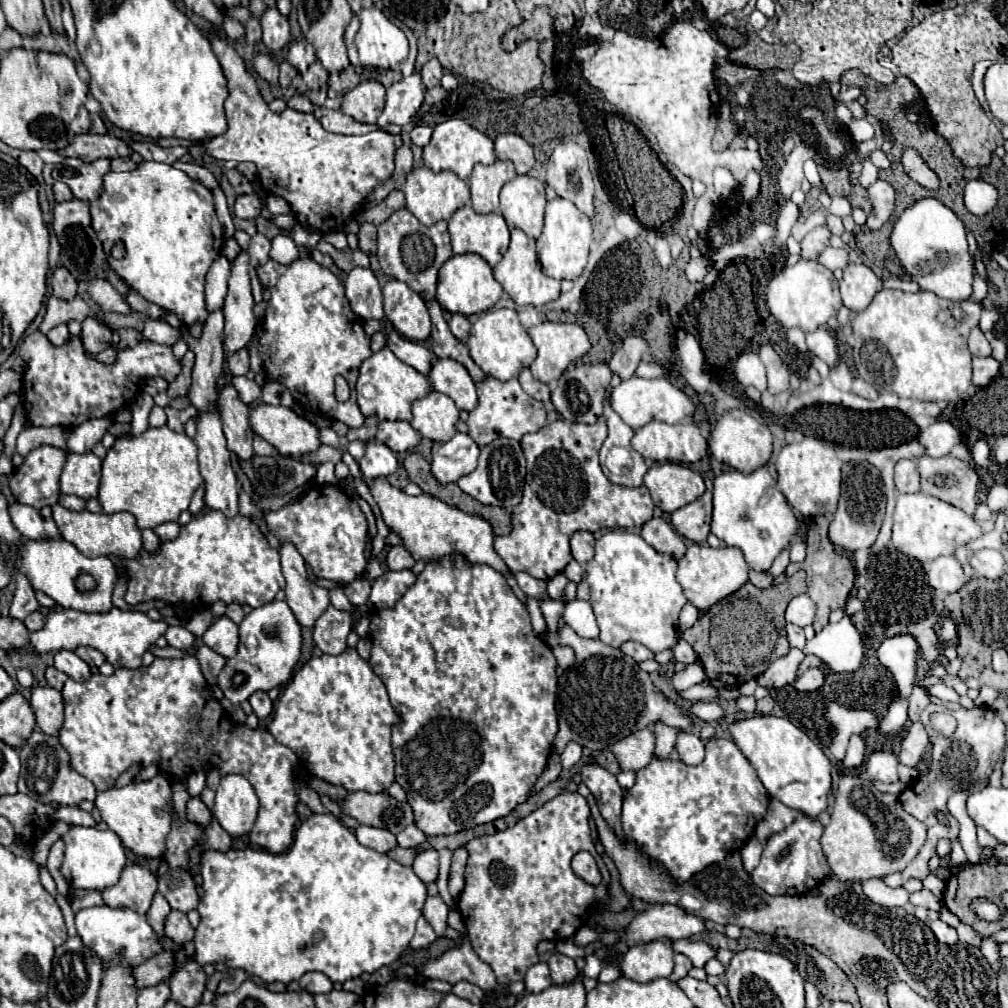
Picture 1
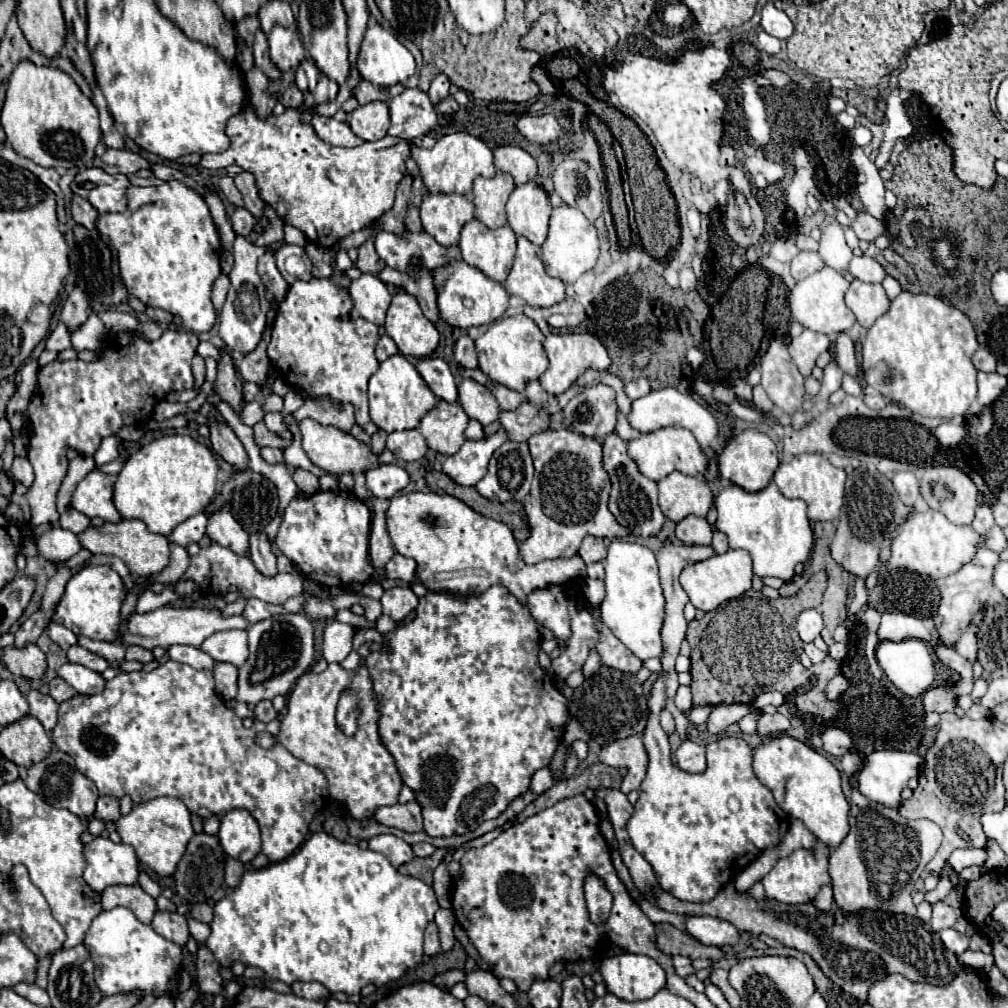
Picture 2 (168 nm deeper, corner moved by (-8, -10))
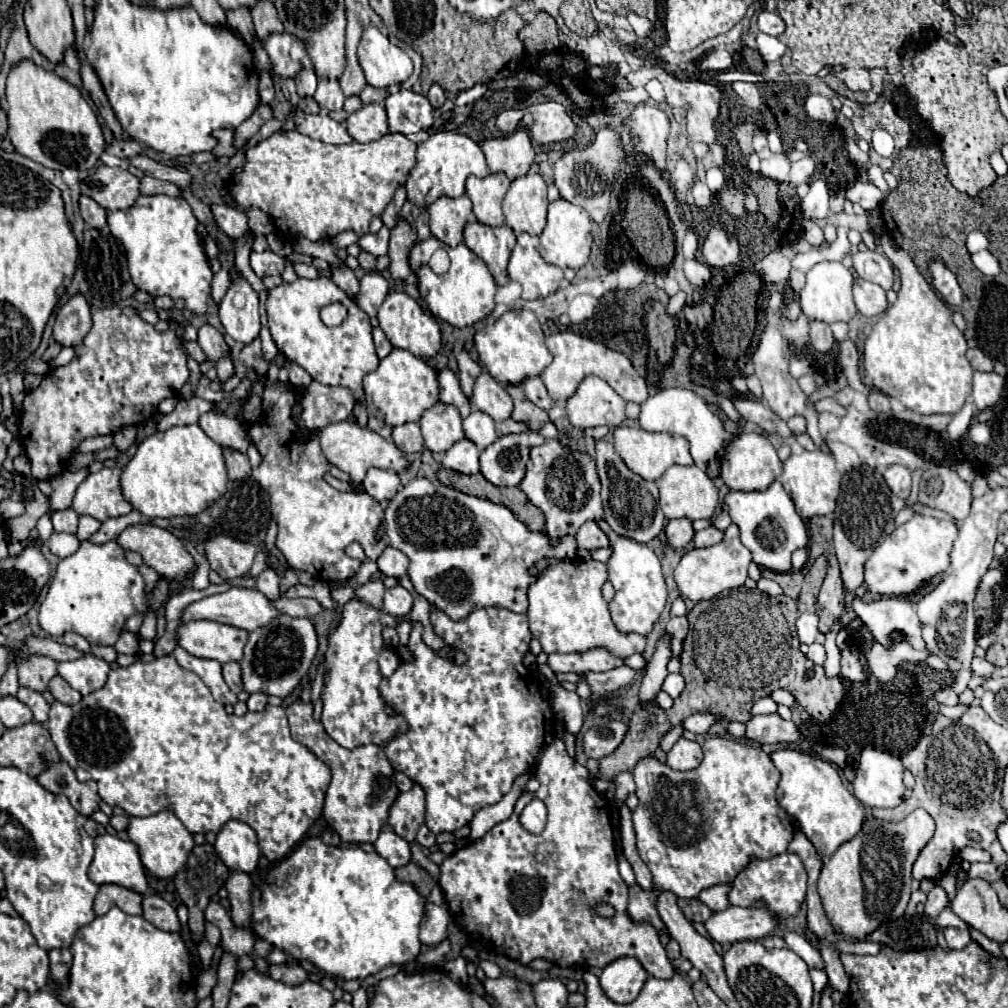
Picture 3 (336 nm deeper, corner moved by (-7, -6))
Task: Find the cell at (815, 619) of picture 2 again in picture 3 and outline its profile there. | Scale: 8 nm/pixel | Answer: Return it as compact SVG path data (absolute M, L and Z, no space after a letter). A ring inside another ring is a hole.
M805 611L799 615L797 619L797 635L799 635L799 641L801 643L807 643L811 645L819 633L819 617L813 613L813 611Z

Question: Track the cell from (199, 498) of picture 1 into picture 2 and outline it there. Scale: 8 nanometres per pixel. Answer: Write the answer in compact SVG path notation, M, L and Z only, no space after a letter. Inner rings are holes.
M198 513L198 515L194 515L194 517L190 517L188 521L180 523L180 525L168 535L168 539L170 539L172 543L180 545L180 547L188 547L190 543L198 543L198 541L204 537L206 523L208 523L206 515Z

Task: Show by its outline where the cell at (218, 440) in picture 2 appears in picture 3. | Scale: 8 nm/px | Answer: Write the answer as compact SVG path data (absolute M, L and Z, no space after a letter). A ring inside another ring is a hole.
M223 447L223 455L225 455L225 465L227 465L227 473L229 473L231 481L245 479L251 475L251 465L249 465L247 453Z

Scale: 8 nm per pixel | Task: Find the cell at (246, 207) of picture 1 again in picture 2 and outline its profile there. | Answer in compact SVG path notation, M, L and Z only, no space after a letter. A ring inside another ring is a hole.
M236 209L230 217L232 221L232 229L236 235L242 235L242 237L248 237L256 225L256 217L252 217L252 213L248 209Z

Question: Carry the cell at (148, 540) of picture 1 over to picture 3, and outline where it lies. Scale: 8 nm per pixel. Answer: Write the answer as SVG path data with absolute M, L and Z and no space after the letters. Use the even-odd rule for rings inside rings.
M151 609L151 611L147 611L147 615L145 615L145 621L143 621L143 625L141 625L141 629L139 629L139 635L143 637L143 639L155 639L157 637L157 609Z

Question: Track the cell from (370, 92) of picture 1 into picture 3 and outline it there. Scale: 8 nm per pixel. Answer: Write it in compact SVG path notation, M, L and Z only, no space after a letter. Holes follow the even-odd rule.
M383 103L363 105L359 111L355 111L347 117L345 125L347 125L349 135L357 143L371 143L389 133L387 113L385 113Z

